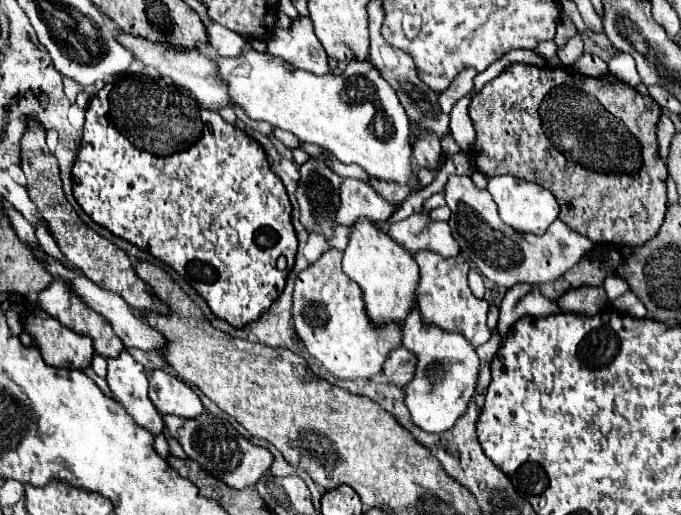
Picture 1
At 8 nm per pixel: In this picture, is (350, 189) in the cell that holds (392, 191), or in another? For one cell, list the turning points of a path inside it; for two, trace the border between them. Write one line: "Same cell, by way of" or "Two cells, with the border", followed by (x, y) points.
Two cells, with the border (369, 181), (369, 184), (371, 184), (371, 186), (381, 196), (383, 196), (383, 198), (386, 198), (388, 201), (390, 201), (391, 204), (398, 206)

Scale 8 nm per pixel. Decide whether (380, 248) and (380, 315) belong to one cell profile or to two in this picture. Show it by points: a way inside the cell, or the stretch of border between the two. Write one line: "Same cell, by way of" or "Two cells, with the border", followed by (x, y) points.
Same cell, by way of (379, 281)

